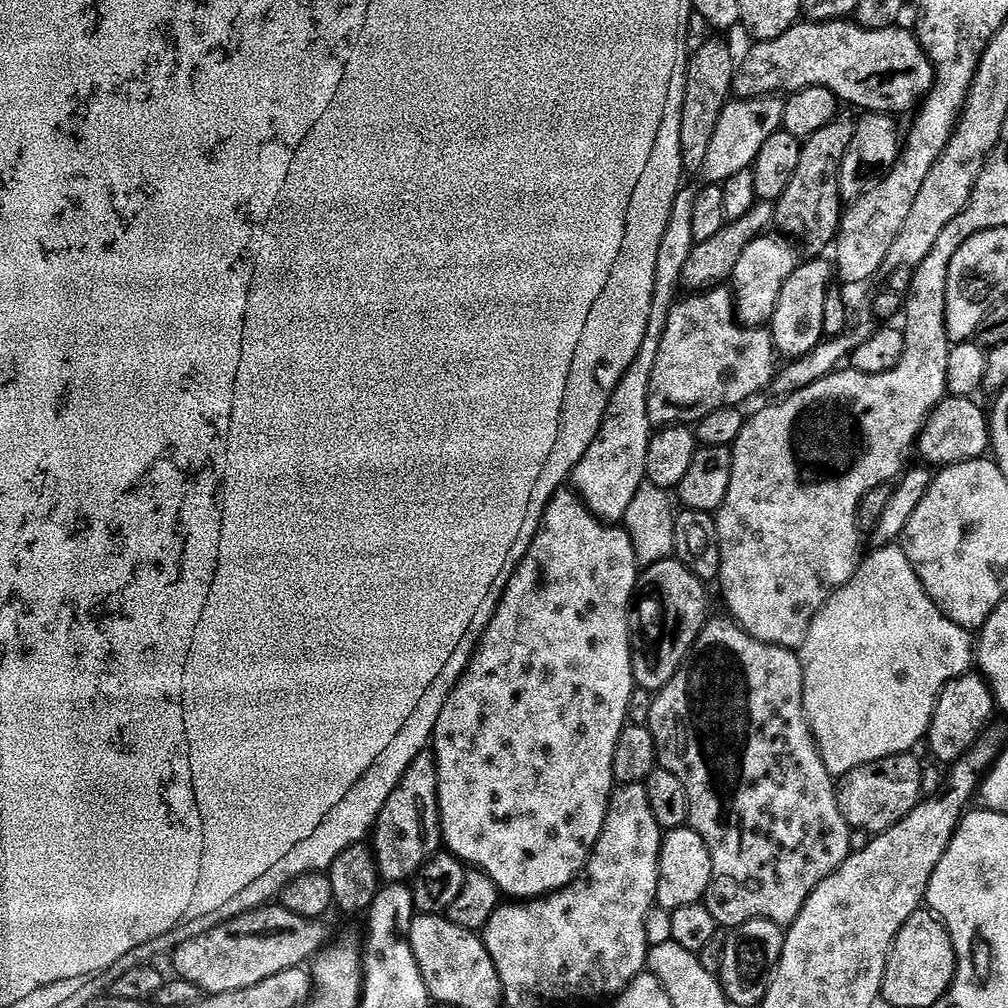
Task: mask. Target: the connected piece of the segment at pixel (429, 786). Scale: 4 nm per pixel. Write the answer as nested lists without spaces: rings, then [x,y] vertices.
[[[422,754],[410,762],[394,794],[386,798],[386,806],[382,806],[376,827],[370,833],[370,855],[379,879],[396,884],[399,880],[411,881],[430,853],[441,844],[440,808],[436,805],[436,761],[431,755]]]

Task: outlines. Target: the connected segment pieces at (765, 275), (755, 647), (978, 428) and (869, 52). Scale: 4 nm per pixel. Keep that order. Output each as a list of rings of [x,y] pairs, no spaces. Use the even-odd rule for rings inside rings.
[[[783,234],[770,235],[758,235],[749,242],[730,277],[736,315],[739,323],[745,326],[764,326],[771,321],[782,294],[782,286],[786,286],[786,278],[794,274],[798,263],[797,245]]]
[[[709,619],[692,643],[688,659],[676,671],[674,678],[670,678],[666,687],[655,693],[653,700],[656,701],[648,712],[646,727],[652,732],[656,743],[659,767],[670,770],[670,774],[674,774],[682,782],[682,786],[686,786],[686,798],[690,802],[688,824],[704,839],[710,850],[712,881],[702,903],[708,907],[717,925],[724,927],[725,924],[725,929],[731,930],[751,920],[769,920],[787,926],[796,919],[813,888],[818,887],[830,874],[834,874],[834,870],[842,866],[842,862],[850,855],[854,846],[850,844],[851,833],[846,818],[842,818],[842,810],[838,810],[834,777],[821,762],[807,721],[804,719],[804,671],[800,666],[799,655],[791,648],[779,648],[773,644],[758,642],[743,632],[735,620],[723,619]]]
[[[945,395],[944,399],[928,416],[920,431],[918,453],[925,465],[939,470],[962,462],[979,460],[989,451],[992,443],[990,416],[975,404],[975,399],[966,396]]]
[[[848,18],[797,22],[790,30],[786,30],[786,34],[778,34],[778,38],[761,40],[751,45],[753,48],[735,69],[731,91],[741,100],[749,100],[754,96],[791,94],[803,88],[825,88],[835,94],[837,101],[844,103],[845,100],[856,108],[865,108],[863,111],[868,114],[908,112],[912,107],[915,109],[932,89],[936,70],[915,35],[909,29],[907,32],[900,27],[870,30]]]

